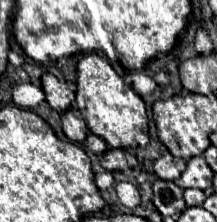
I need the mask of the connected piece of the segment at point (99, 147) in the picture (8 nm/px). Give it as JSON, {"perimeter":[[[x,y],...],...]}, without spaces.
{"perimeter":[[[88,134],[86,136],[86,140],[84,140],[84,146],[90,150],[90,152],[94,152],[94,154],[104,154],[106,152],[106,142],[100,138],[100,136],[96,136],[96,134]]]}

